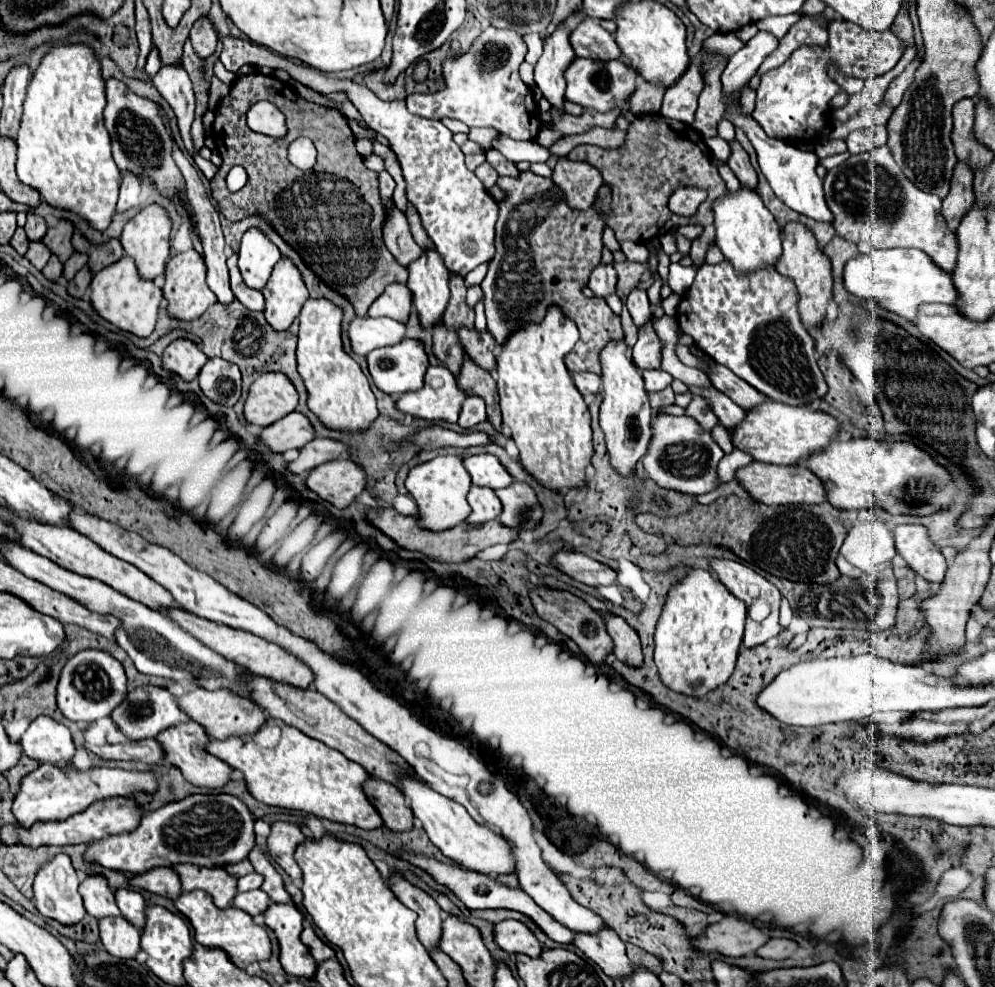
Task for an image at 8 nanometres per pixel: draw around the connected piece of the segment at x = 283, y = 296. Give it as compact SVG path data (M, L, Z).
M280 257L280 261L274 265L270 283L266 283L262 293L266 297L266 321L278 331L290 327L308 299L302 273L288 257Z

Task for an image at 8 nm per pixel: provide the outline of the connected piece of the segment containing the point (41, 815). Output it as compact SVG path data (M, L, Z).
M42 763L36 771L22 777L20 789L14 797L12 813L18 821L18 825L24 825L24 829L26 829L40 821L68 819L70 815L84 811L90 803L94 803L98 799L106 799L106 797L114 797L114 795L130 797L130 795L134 795L134 791L146 791L146 793L156 791L156 781L150 771L134 773L134 771L126 771L126 769L110 765L110 767L94 767L88 771L64 773L54 763Z

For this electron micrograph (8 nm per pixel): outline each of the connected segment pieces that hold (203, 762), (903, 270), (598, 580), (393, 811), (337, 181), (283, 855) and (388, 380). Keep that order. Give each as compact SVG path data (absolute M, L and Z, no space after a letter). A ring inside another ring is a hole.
M186 721L186 723L174 725L168 731L162 731L156 739L160 741L160 745L162 745L164 753L166 753L166 759L172 765L176 765L182 771L182 775L186 777L186 781L190 781L192 785L216 789L216 787L222 787L222 785L226 785L230 781L232 767L206 751L206 745L210 743L210 737L208 737L206 729L200 723Z
M886 249L868 251L850 259L844 267L844 285L858 297L876 299L888 311L914 321L918 307L924 303L956 303L958 291L952 281L952 273L942 271L932 259L918 249Z
M558 551L552 559L554 563L560 565L564 573L568 573L572 579L590 585L590 587L604 587L616 581L616 571L610 569L608 565L590 559L584 553L578 551Z
M374 779L366 785L366 795L382 815L386 827L392 831L414 829L414 815L396 785L386 783L384 779Z
M256 71L236 79L230 95L216 109L212 131L222 165L210 187L220 213L228 221L264 213L318 277L354 303L356 315L366 315L374 299L390 283L406 283L408 269L394 259L382 241L386 211L378 195L378 173L364 165L356 151L348 117L342 111L306 101L288 83ZM264 99L272 101L286 115L288 133L284 137L262 135L246 125L246 111L252 103ZM300 135L310 137L318 149L318 161L308 171L288 161L288 145ZM234 165L242 165L248 171L248 183L238 193L230 193L224 183L226 173Z
M274 821L270 825L272 833L268 837L268 853L270 857L292 877L298 879L302 877L300 867L294 861L294 847L298 843L304 841L302 831L298 829L298 825L294 823L286 823L286 821Z
M402 339L396 345L374 349L368 355L368 371L376 387L388 395L418 391L428 367L424 343Z

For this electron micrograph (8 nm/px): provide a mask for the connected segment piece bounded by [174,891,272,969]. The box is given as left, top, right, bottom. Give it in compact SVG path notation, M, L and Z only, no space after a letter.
M190 891L182 893L176 901L176 909L186 915L194 927L194 937L204 947L220 947L224 949L234 963L238 963L240 969L246 969L248 963L254 961L266 961L272 955L272 943L268 937L268 931L252 921L248 913L236 907L218 909L208 893L204 891Z

